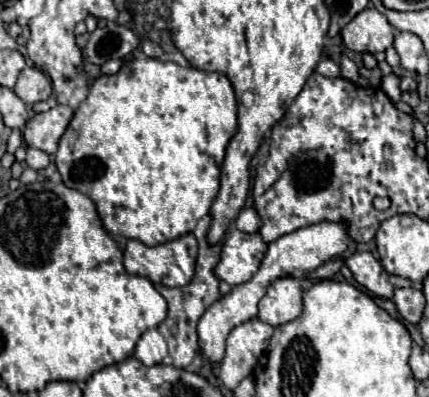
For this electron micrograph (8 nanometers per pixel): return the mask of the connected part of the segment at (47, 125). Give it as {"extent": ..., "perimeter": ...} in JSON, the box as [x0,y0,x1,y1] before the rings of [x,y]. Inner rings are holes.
{"extent":[23,104,73,154],"perimeter":[[[63,104],[51,108],[49,112],[35,114],[23,130],[23,140],[31,148],[39,148],[47,154],[55,154],[59,138],[63,136],[71,118],[73,118],[73,110]]]}

